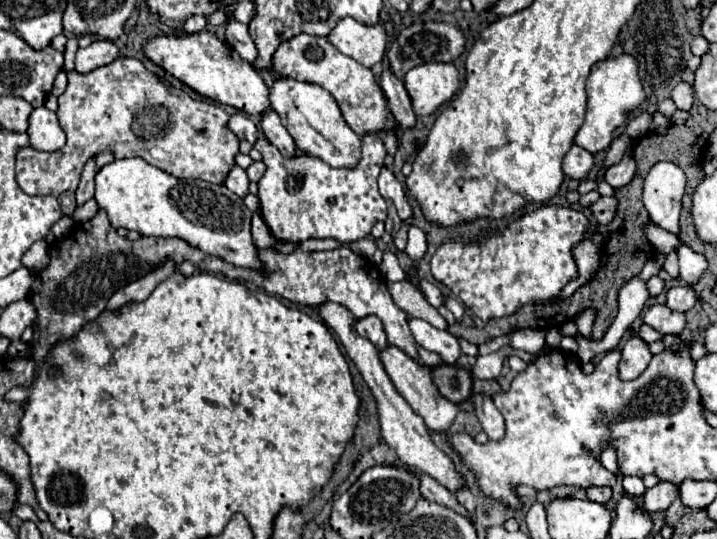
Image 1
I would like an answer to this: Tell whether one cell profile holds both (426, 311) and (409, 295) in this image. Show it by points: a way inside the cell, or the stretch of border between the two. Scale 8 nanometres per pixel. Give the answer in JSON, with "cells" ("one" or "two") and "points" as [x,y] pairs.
{"cells":"one","points":[[418,303]]}

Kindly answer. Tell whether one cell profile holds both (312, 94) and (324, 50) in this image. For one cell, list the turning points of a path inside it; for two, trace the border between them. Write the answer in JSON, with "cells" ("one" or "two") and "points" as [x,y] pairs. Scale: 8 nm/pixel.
{"cells":"two","points":[[277,76],[286,76],[295,80],[318,84],[321,88],[327,90],[339,105],[343,120],[345,120],[355,134],[361,137]]}

